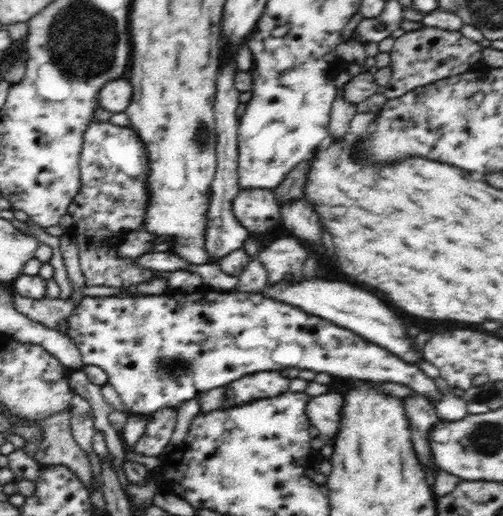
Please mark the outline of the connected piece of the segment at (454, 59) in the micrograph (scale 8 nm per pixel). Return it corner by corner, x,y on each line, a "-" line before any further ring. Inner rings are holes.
425,26
418,30
407,31
397,37
390,50
390,66
393,68
391,79
381,88
387,99
397,99
418,87
423,87
454,75
462,74
481,61
483,47
463,36
458,31
443,30

